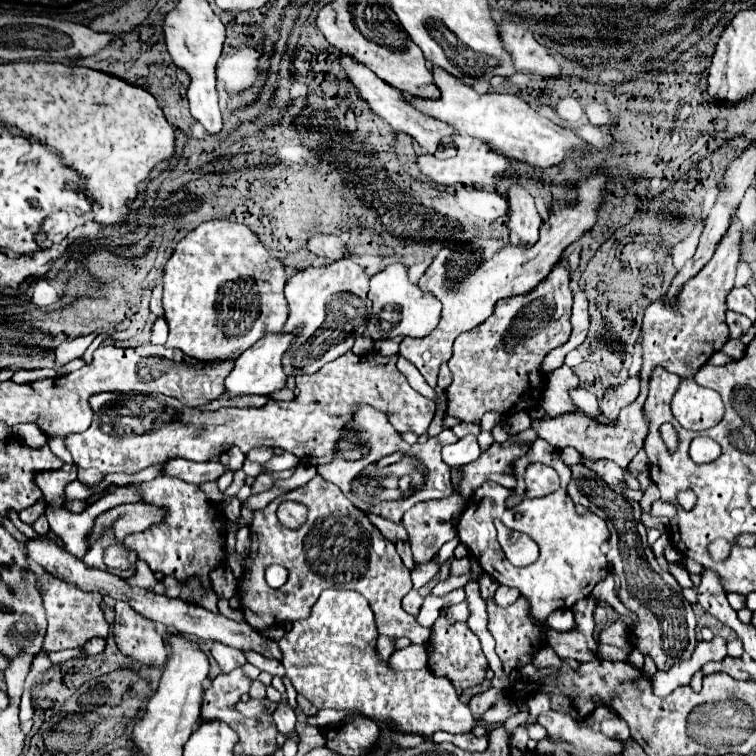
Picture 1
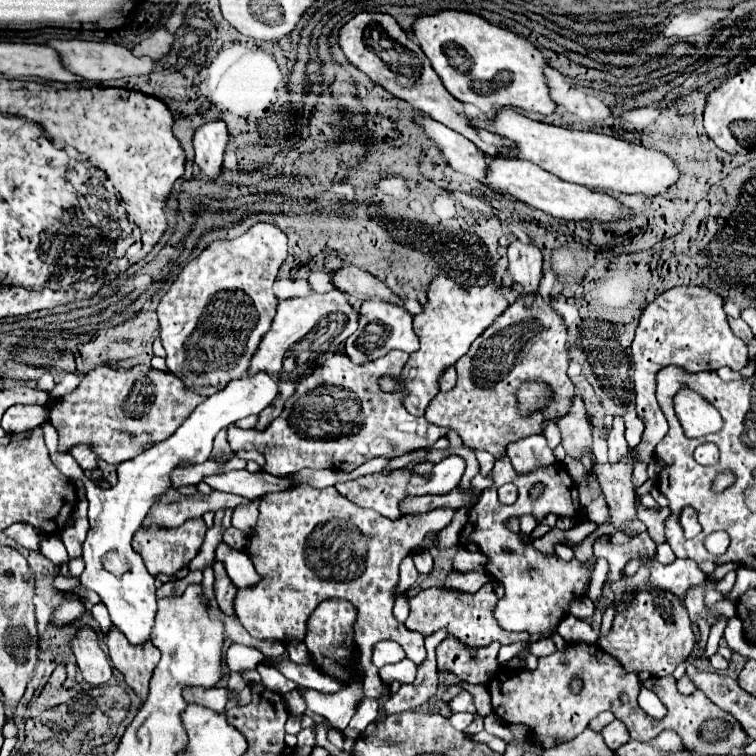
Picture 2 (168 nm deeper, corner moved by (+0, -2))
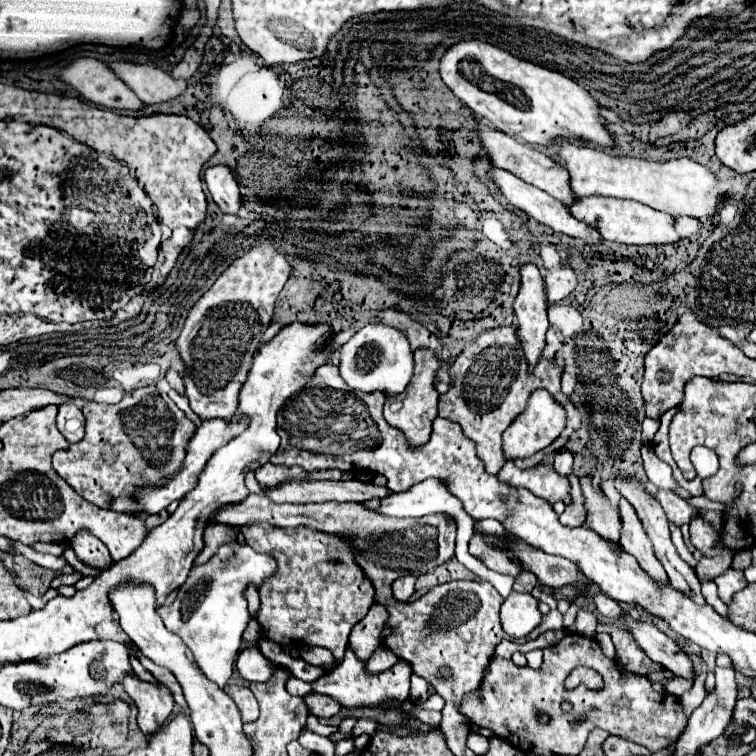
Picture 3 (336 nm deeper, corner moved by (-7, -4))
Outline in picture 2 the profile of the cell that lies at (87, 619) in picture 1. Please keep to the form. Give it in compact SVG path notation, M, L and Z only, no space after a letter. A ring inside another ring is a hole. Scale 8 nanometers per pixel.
M82 626L76 630L70 642L72 654L82 670L82 676L88 684L100 686L112 678L112 664L100 644L100 636L94 628Z

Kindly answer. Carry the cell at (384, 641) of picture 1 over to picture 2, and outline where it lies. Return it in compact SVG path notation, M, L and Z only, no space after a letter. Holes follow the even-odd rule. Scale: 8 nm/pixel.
M364 698L355 715L343 731L344 738L358 739L366 730L367 726L378 717L378 702L374 699Z

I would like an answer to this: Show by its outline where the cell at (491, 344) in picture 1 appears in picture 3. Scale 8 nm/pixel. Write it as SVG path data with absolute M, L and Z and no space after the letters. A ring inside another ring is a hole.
M501 326L501 328L495 328L495 330L481 334L471 346L467 346L461 352L461 356L453 362L449 374L451 374L451 388L445 396L439 398L439 406L437 406L439 412L437 414L441 418L457 422L461 426L463 434L475 442L475 452L479 454L479 460L483 462L487 474L497 474L503 468L505 458L501 452L501 434L527 408L527 400L529 400L533 390L543 388L561 406L565 406L567 424L565 424L561 438L557 438L551 446L547 446L547 450L541 450L539 454L533 454L531 458L517 460L515 462L517 468L531 468L537 462L541 462L547 454L561 450L565 446L567 438L571 436L571 432L575 432L581 426L585 412L581 406L573 406L571 400L567 400L563 396L561 370L557 368L555 362L541 360L539 366L535 366L533 374L527 374L527 364L523 362L523 350L519 350L513 326Z

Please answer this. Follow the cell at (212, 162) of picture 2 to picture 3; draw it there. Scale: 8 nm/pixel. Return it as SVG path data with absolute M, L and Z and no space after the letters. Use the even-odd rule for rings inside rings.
M227 166L207 168L205 182L207 182L213 202L221 208L221 212L237 216L241 208L241 192L231 170Z

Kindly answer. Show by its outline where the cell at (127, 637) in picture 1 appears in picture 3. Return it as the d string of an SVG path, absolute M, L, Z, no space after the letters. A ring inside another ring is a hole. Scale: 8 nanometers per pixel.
M123 678L125 692L135 702L139 714L137 724L143 734L155 734L173 712L173 696L165 684L153 686L135 678Z

